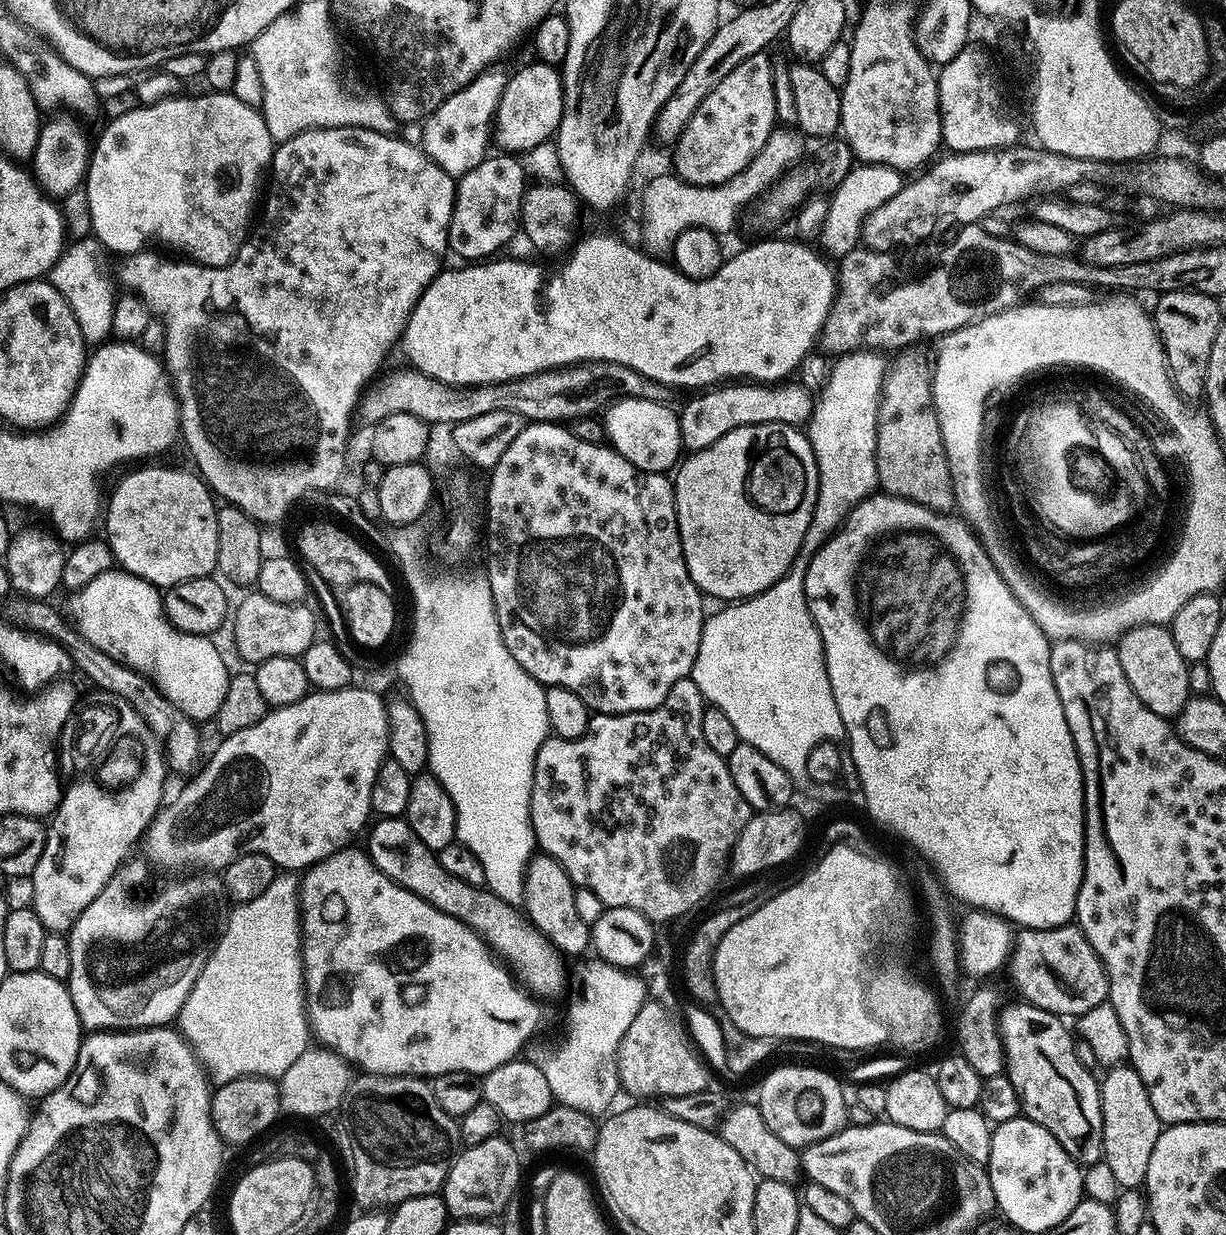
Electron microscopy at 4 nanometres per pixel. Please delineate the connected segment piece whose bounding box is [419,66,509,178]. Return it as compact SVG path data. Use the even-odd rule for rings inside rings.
M498 67L485 70L479 76L475 76L466 87L446 98L442 106L435 108L422 121L424 133L420 136L421 141L419 140L422 151L446 174L454 178L465 176L470 169L482 163L489 151L487 148L488 144L490 148L490 133L494 128L496 107L509 78L509 73L503 72Z

